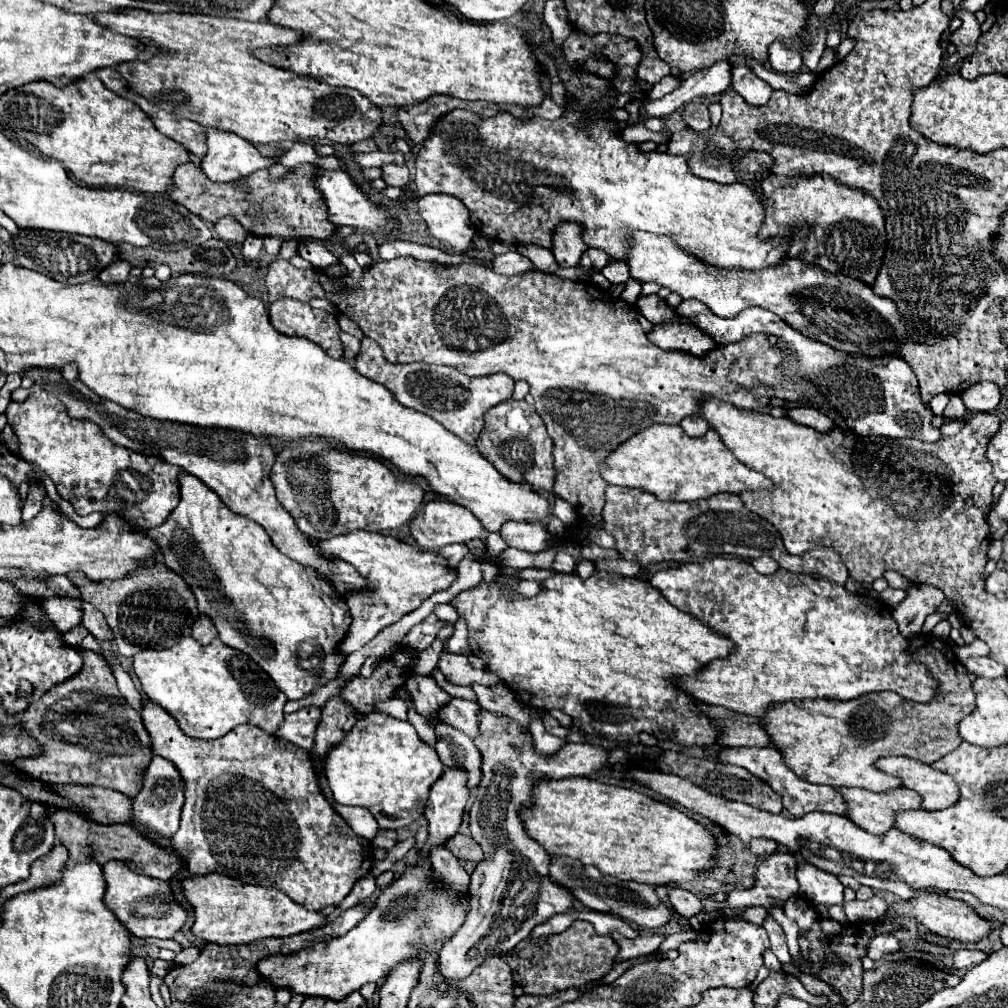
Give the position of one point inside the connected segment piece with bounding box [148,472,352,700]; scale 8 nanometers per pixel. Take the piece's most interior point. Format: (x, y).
(279, 613)

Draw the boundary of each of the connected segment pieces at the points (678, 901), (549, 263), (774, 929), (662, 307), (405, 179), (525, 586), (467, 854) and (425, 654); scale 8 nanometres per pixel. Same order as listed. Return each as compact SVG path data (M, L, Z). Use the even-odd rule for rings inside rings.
M668 890L668 896L674 910L686 920L704 912L704 904L700 902L700 898L688 890Z
M518 244L516 246L518 252L522 252L524 256L528 256L532 260L532 264L542 270L542 272L548 272L548 274L554 274L558 270L558 264L552 256L550 250L542 248L542 246L536 246L535 244Z
M766 916L764 924L762 924L768 932L768 938L770 938L770 948L772 952L776 954L776 958L780 962L792 962L790 958L790 952L788 952L788 946L786 946L786 936L782 932L782 926L772 918L772 916Z
M656 294L638 298L636 306L638 306L638 310L644 314L644 318L650 320L652 324L662 324L664 320L672 320L672 318L674 318L674 320L680 320L680 318L674 314L674 310L672 310L664 300L660 300Z
M384 164L380 166L382 172L382 180L388 186L398 186L398 188L406 188L410 182L410 172L406 166L396 166L396 164Z
M522 580L520 586L514 590L516 596L536 596L542 590L542 584L538 580Z
M458 834L456 838L448 840L448 850L450 850L454 856L458 856L460 860L474 860L474 862L484 860L482 850L480 850L480 846L474 842L472 836Z
M436 639L427 649L420 652L414 669L415 673L421 676L430 675L432 670L437 667L443 648L444 643Z

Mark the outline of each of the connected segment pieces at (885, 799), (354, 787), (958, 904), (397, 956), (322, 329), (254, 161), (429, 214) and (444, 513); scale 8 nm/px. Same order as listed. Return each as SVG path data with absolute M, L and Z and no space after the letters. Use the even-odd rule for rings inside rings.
M840 788L840 792L848 804L848 818L874 836L882 836L894 828L896 812L922 808L922 796L908 788L898 788L884 796L860 788Z
M376 712L360 718L348 736L330 748L324 766L336 802L368 808L380 828L390 830L410 826L422 816L432 784L444 774L436 750L420 740L410 722Z
M918 892L916 898L900 902L898 910L900 910L902 916L914 918L916 922L924 924L930 932L934 932L938 936L944 936L944 938L964 942L964 944L976 944L976 942L988 938L990 932L992 932L990 920L980 916L970 904L966 904L962 900L952 900L952 898L948 898L944 894L938 894L938 892Z
M416 864L402 878L382 890L376 898L374 910L348 934L328 942L316 942L288 956L266 956L256 964L256 970L276 990L288 988L292 994L344 1000L366 982L386 978L394 964L404 962L414 954L424 956L426 952L438 952L464 922L468 912L468 896L450 902L440 880L436 882L440 884L440 892L432 896L432 892L428 892L428 884L424 884L424 876L430 876L430 872L432 868L424 872L424 868Z
M282 298L276 300L272 304L268 304L268 316L272 326L286 336L302 336L312 340L314 344L318 344L328 356L332 358L342 358L342 348L340 348L340 326L336 322L336 318L324 310L314 310L310 304L304 304L300 300L292 300L292 298Z
M206 130L208 154L202 158L202 170L212 182L246 180L264 168L264 156L254 144L240 140L232 132Z
M428 194L418 200L418 210L434 238L448 242L456 254L470 250L474 228L460 200L448 194Z
M432 500L410 520L410 536L418 546L438 550L446 544L466 544L484 534L484 528L464 506Z

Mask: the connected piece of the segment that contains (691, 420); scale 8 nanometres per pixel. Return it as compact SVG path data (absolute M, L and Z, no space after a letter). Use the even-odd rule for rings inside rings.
M688 416L680 422L682 430L688 434L688 436L704 436L704 432L710 428L708 422L702 418L702 416Z

